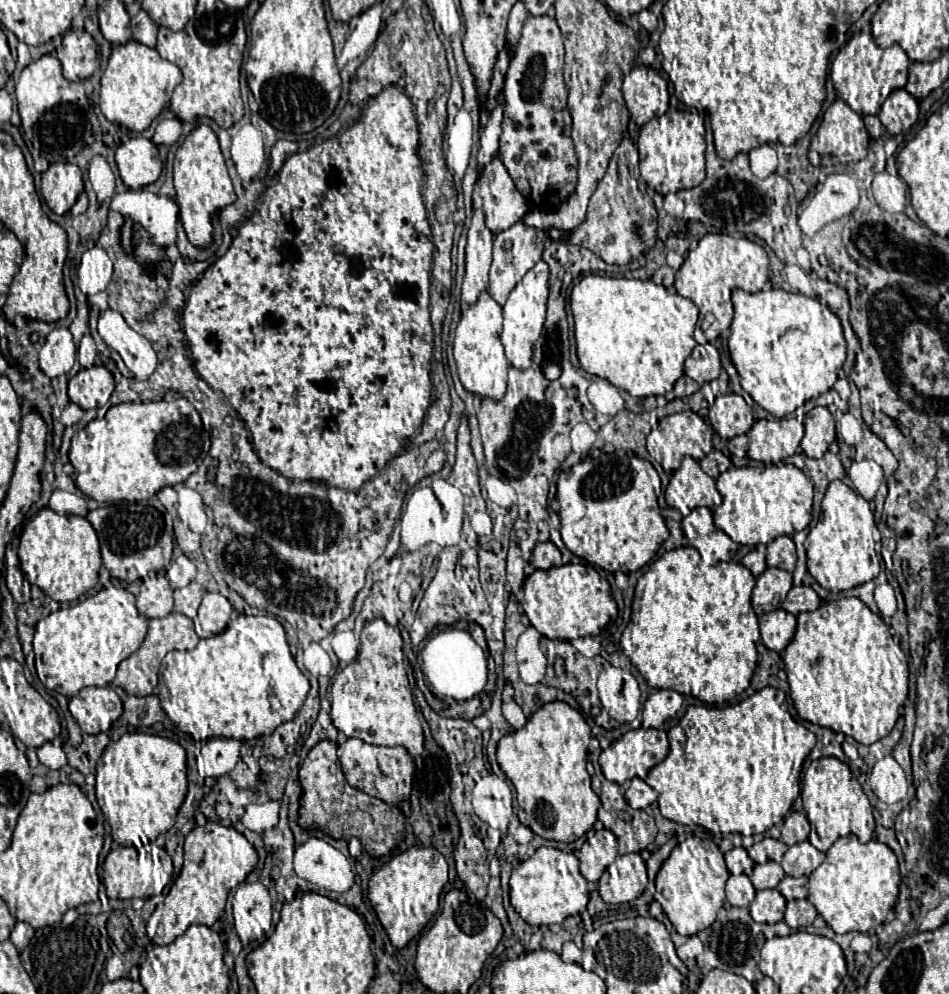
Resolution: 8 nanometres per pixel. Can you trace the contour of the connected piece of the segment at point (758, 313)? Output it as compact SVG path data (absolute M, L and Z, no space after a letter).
M733 289L731 301L735 317L730 326L729 353L739 371L743 391L749 393L759 407L775 417L785 417L805 401L817 399L835 385L837 373L845 363L845 337L839 317L829 311L829 307L821 305L813 297L805 297L803 293L783 289L767 289L759 293Z

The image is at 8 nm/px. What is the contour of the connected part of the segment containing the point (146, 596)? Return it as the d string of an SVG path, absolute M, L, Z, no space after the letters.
M161 573L143 579L137 595L137 609L147 619L167 617L173 611L173 589Z

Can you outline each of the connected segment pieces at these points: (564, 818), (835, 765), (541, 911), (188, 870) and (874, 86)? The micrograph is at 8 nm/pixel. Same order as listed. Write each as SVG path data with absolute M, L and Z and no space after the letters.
M553 701L533 713L523 729L513 731L499 741L499 767L515 785L521 823L535 835L573 843L595 825L601 801L591 789L585 767L589 739L591 727L581 713L563 701Z
M821 757L813 761L803 777L801 799L811 828L808 840L819 851L827 851L839 837L847 837L851 833L859 837L861 843L867 843L873 837L873 807L843 761L835 757Z
M539 847L533 857L513 869L509 885L511 905L523 921L535 927L561 925L567 917L581 913L589 903L587 881L579 873L579 859L573 853L563 853L551 847Z
M207 821L203 827L195 827L184 839L183 869L171 885L164 906L159 905L146 924L146 932L155 945L169 945L175 937L183 935L189 925L211 927L225 909L227 895L233 887L245 881L245 877L257 865L255 847L233 827Z
M857 33L853 35L845 47L837 53L837 57L831 63L831 81L835 85L837 95L859 115L877 115L881 111L881 105L885 99L897 91L903 89L907 83L907 69L909 59L905 63L905 51L899 45L893 45L889 49L879 49L871 35Z

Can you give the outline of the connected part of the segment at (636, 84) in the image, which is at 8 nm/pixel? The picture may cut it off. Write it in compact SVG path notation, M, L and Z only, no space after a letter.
M637 65L629 75L625 75L623 97L631 121L635 121L639 127L651 119L665 115L669 107L667 81L645 65Z

